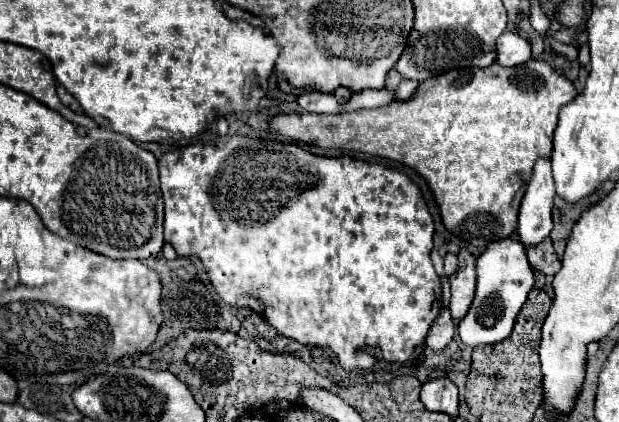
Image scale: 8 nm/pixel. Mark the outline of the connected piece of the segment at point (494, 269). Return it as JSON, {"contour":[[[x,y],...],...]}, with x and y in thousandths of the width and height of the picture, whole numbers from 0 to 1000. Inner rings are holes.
{"contour":[[[834,564],[795,573],[782,592],[782,602],[772,611],[769,640],[772,640],[769,706],[756,744],[740,768],[743,806],[763,825],[785,820],[785,815],[805,815],[817,806],[830,777],[830,763],[834,763],[834,749],[843,720],[853,706],[853,692],[863,678],[863,645],[853,626],[850,588]]]}

